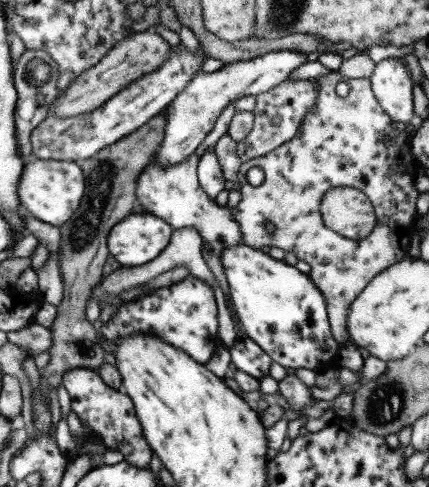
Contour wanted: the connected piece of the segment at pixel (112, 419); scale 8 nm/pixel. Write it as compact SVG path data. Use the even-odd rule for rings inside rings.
M73 368L64 373L63 385L71 398L71 409L82 425L88 424L96 439L103 440L106 449L121 452L124 461L140 469L149 469L153 451L144 439L135 406L122 390L114 390L102 382L97 370Z

